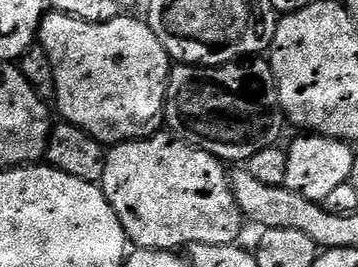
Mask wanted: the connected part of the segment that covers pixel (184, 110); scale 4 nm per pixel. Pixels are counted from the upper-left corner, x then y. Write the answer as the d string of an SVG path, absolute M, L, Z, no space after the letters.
M257 57L252 61L238 61L236 63L225 63L221 67L203 67L200 65L177 65L170 70L169 87L165 90L165 123L170 132L176 133L182 137L188 137L192 142L202 146L213 156L222 161L228 161L230 164L240 161L247 161L259 153L259 149L267 149L278 142L281 130L287 127L285 111L279 101L279 89L277 88L277 78L273 72L273 67L269 64L268 58Z

